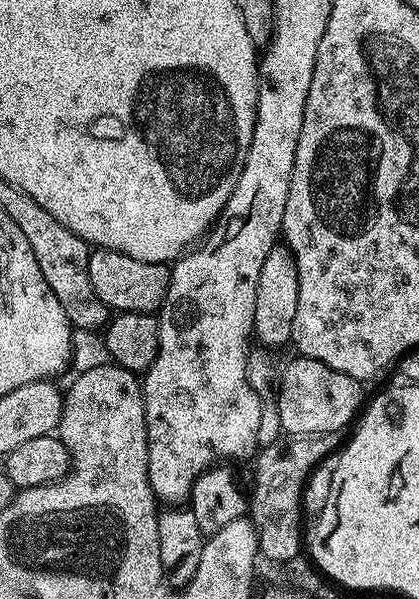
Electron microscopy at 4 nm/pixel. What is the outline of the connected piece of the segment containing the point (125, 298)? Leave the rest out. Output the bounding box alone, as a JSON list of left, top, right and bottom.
[89,248,170,314]

